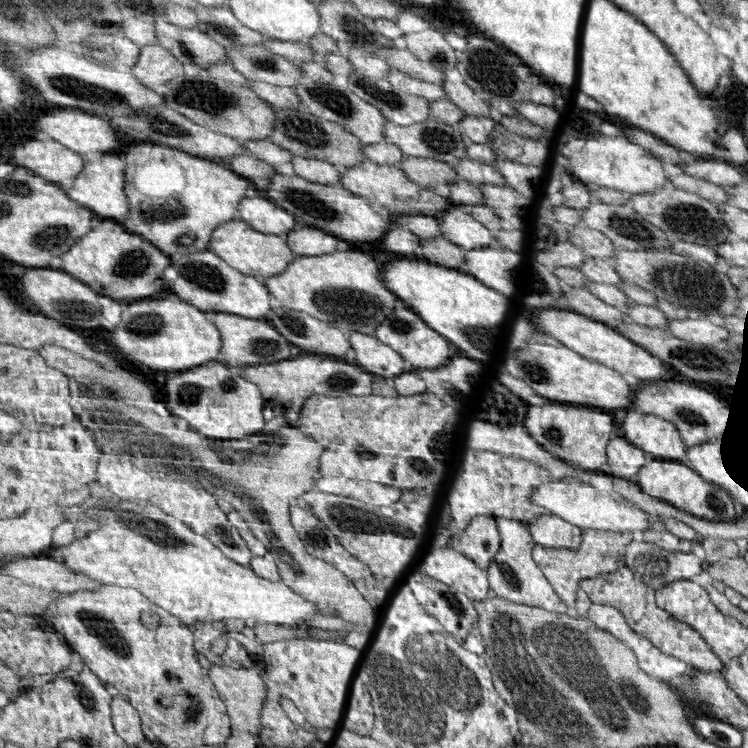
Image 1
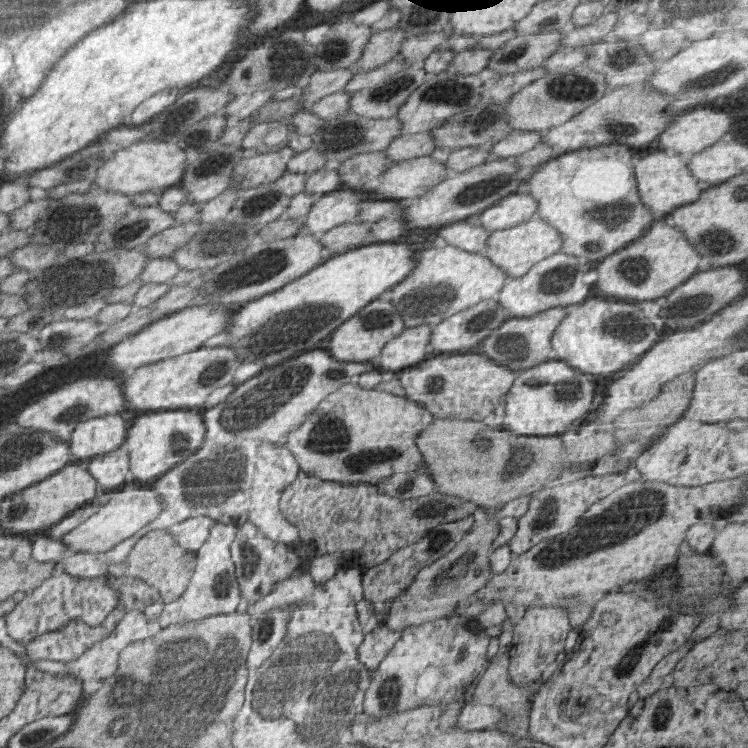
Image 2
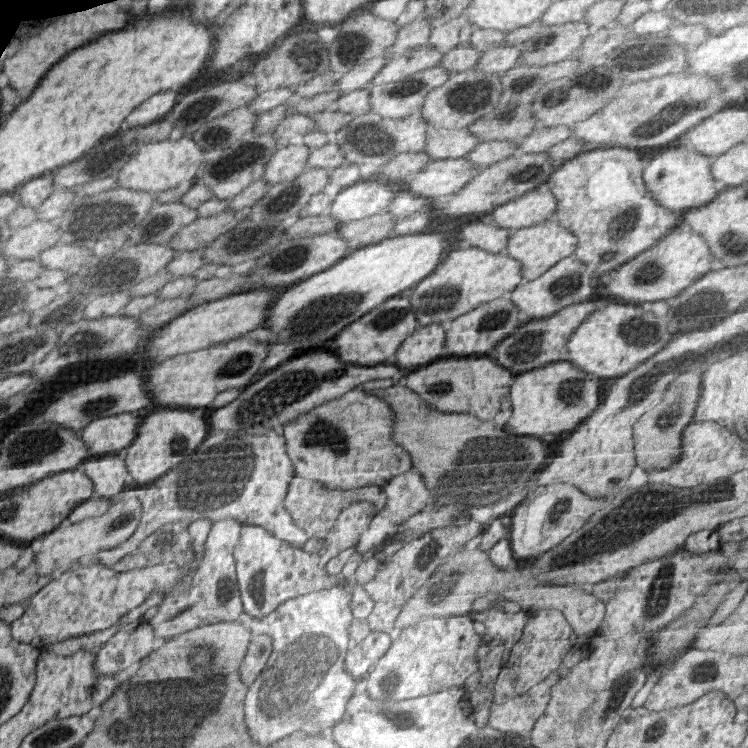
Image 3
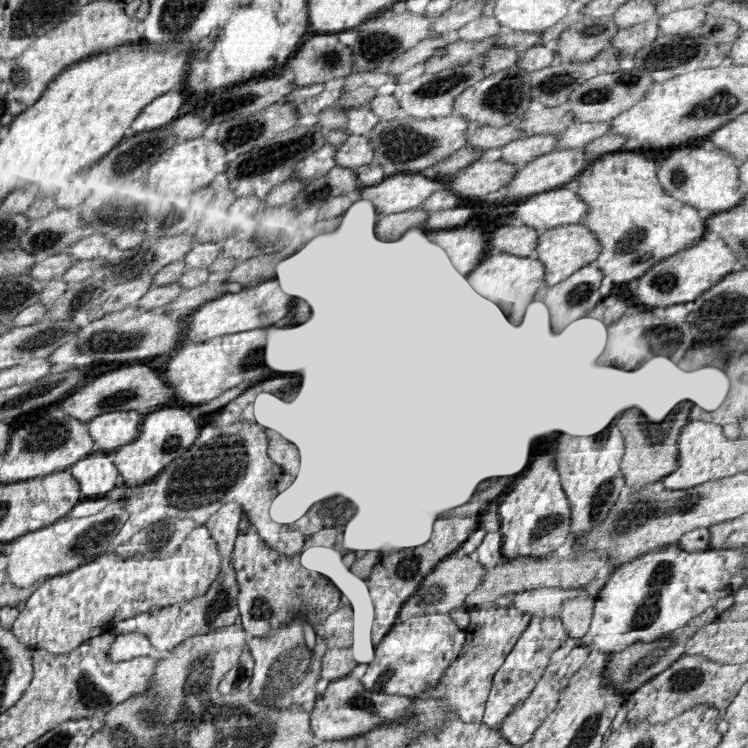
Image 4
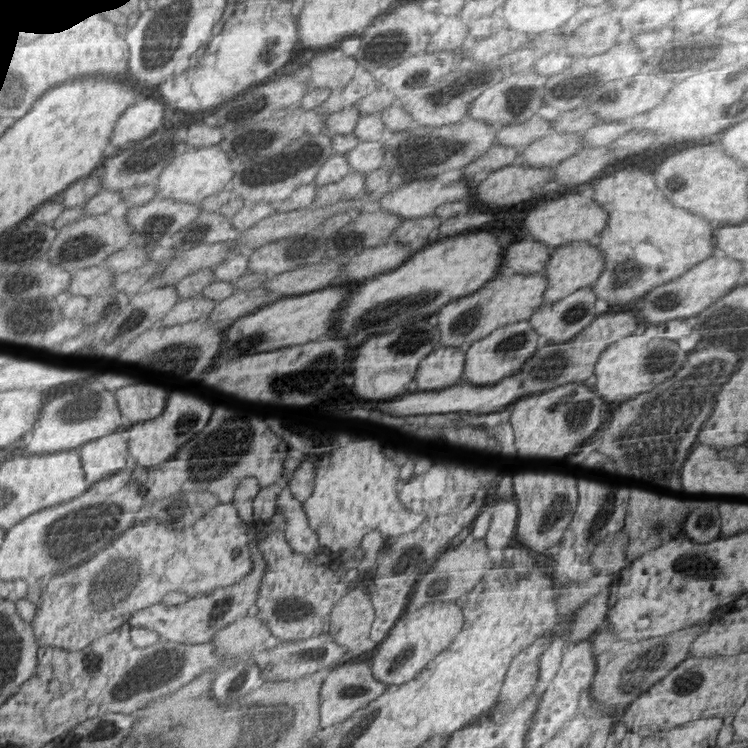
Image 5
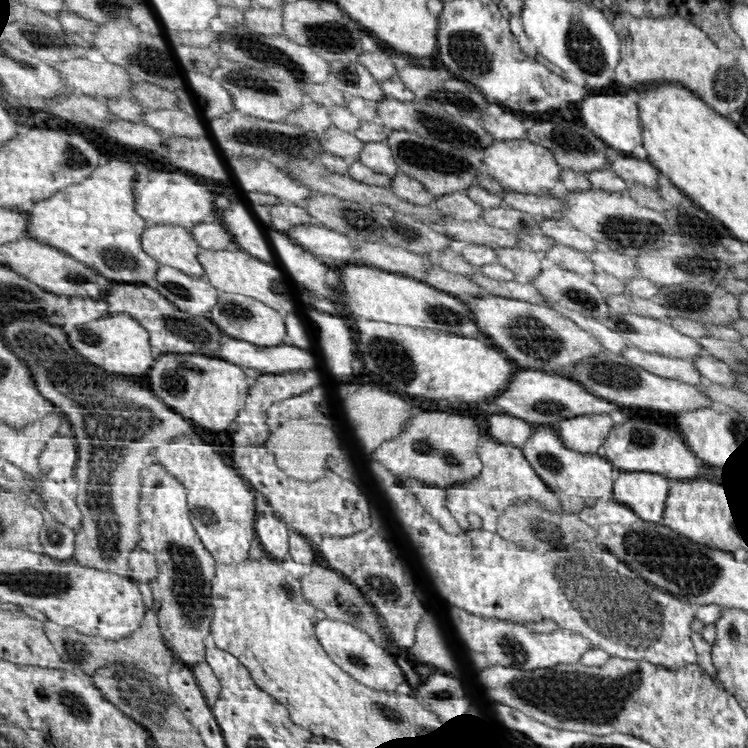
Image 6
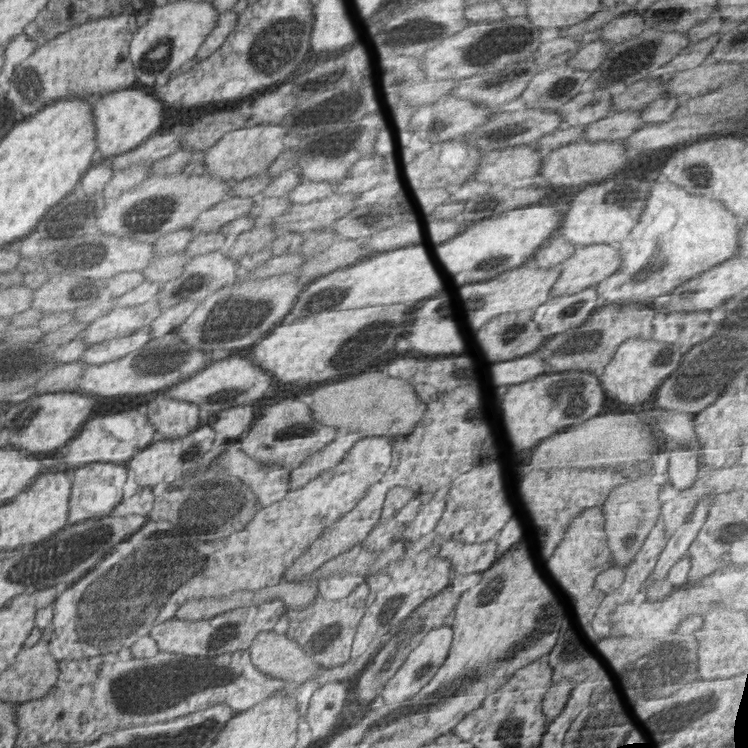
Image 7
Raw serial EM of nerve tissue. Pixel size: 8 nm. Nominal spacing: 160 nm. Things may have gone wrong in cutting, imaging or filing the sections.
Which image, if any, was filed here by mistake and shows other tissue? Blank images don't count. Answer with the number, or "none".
none

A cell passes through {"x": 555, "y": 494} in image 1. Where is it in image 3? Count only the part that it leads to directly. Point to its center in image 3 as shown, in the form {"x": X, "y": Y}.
{"x": 56, "y": 551}

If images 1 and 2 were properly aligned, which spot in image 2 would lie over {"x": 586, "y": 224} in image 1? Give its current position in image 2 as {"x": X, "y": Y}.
{"x": 144, "y": 230}

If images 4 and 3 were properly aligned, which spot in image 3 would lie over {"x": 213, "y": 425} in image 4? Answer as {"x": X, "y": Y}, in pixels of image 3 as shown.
{"x": 221, "y": 427}

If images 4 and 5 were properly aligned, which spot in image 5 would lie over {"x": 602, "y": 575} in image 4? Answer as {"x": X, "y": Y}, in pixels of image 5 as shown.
{"x": 613, "y": 560}

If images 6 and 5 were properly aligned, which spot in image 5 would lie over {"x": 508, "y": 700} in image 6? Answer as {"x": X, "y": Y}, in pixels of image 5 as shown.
{"x": 214, "y": 673}

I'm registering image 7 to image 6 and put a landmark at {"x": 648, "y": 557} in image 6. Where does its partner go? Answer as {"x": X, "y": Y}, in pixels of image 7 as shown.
{"x": 93, "y": 548}

